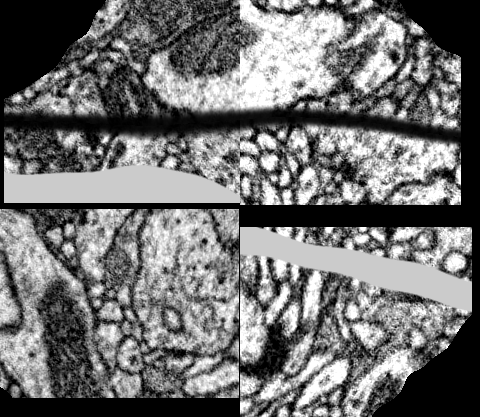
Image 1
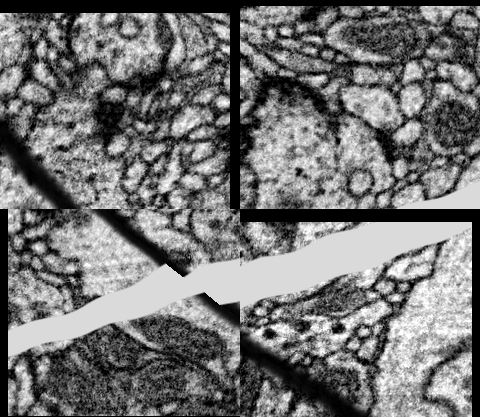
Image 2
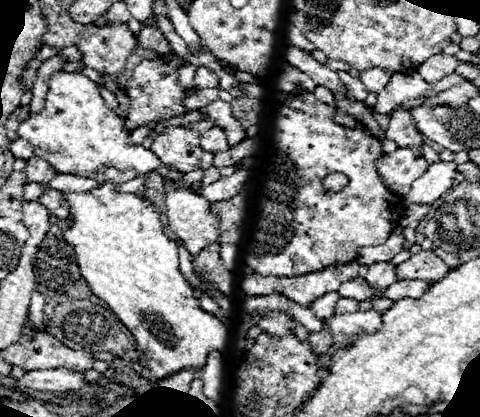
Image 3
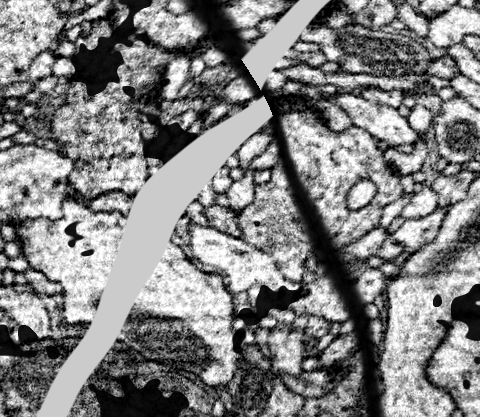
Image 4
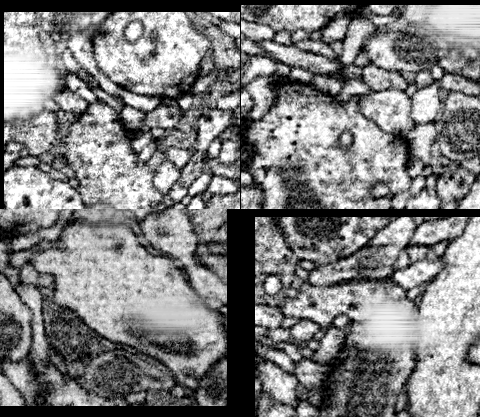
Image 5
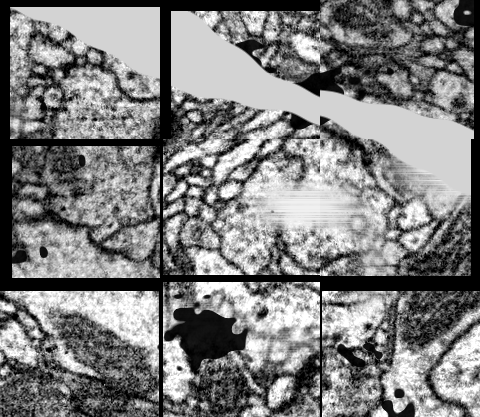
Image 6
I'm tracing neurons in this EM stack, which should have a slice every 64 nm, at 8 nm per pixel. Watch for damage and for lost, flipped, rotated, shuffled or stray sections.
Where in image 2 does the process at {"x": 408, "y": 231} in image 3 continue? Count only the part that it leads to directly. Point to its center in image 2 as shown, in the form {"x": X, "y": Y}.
{"x": 407, "y": 136}

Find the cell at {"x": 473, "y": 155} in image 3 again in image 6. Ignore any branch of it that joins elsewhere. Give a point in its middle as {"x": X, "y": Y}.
{"x": 435, "y": 45}

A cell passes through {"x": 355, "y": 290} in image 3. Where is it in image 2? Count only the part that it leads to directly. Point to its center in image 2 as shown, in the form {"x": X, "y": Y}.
{"x": 409, "y": 268}

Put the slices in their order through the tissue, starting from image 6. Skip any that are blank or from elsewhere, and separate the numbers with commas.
6, 1, 4, 2, 5, 3

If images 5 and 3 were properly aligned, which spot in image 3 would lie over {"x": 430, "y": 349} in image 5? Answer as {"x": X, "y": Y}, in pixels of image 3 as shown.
{"x": 324, "y": 397}

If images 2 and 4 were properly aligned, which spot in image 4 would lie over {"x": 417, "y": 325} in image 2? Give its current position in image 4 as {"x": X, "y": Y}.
{"x": 419, "y": 296}

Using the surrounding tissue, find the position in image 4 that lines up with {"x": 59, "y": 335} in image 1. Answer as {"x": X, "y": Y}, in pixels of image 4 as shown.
{"x": 448, "y": 266}

